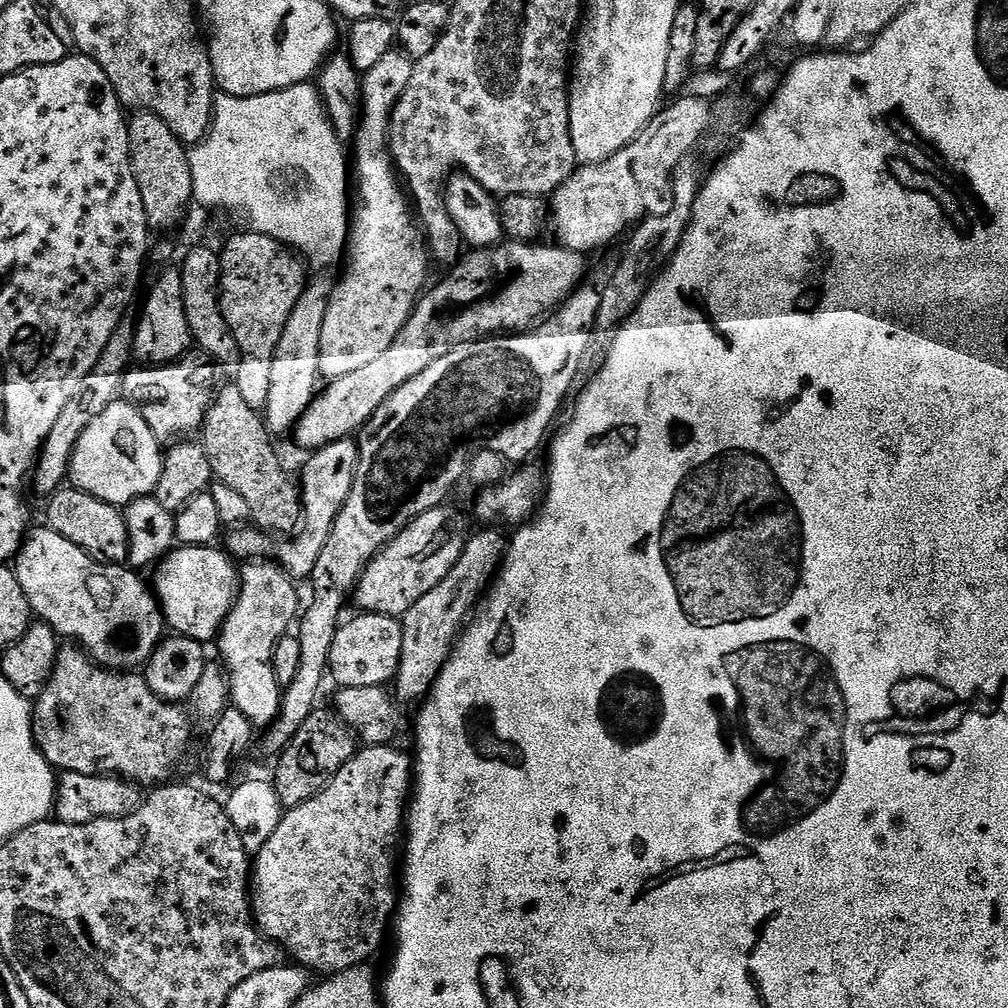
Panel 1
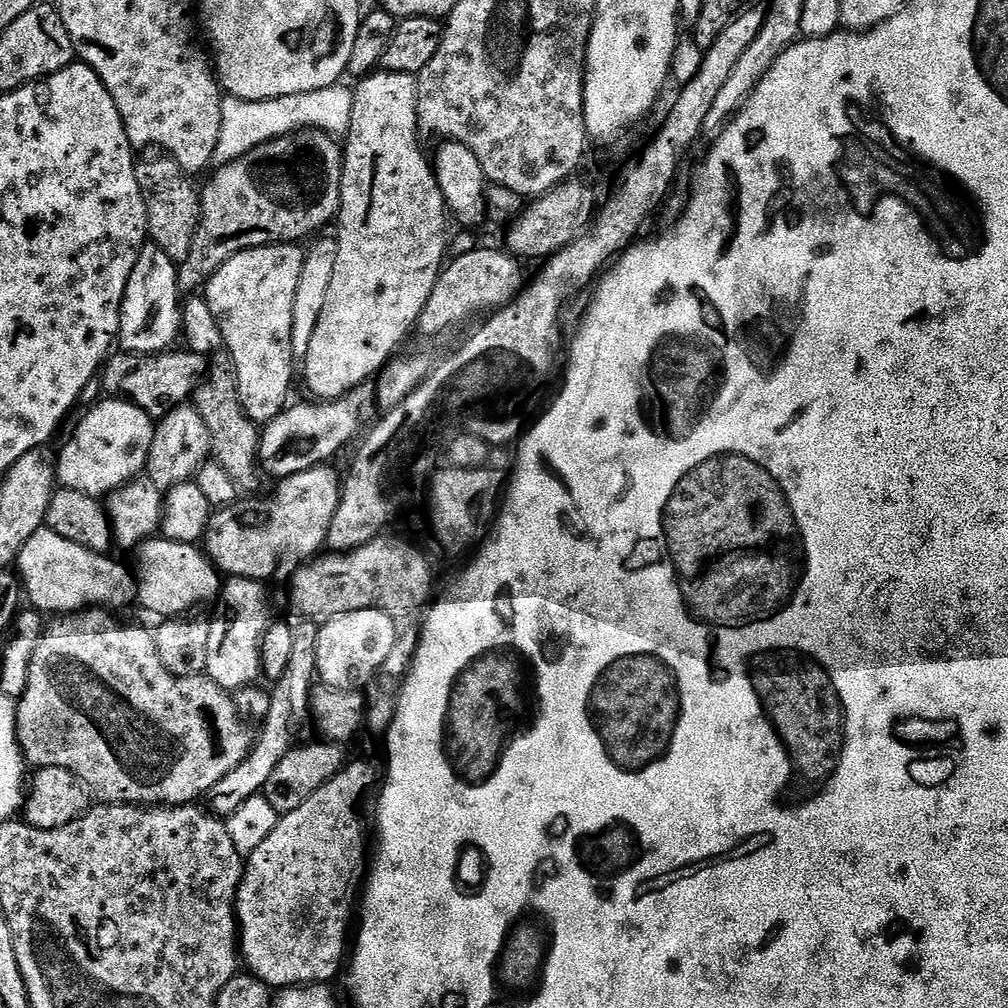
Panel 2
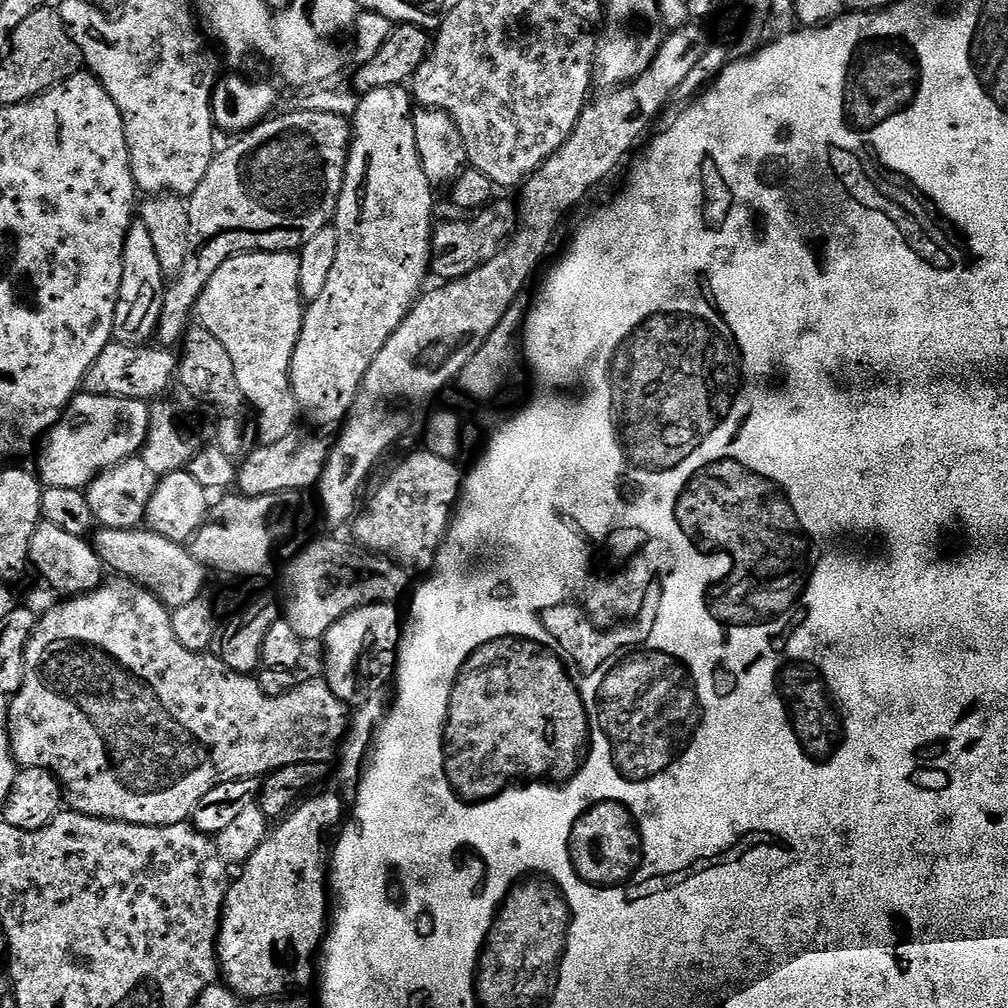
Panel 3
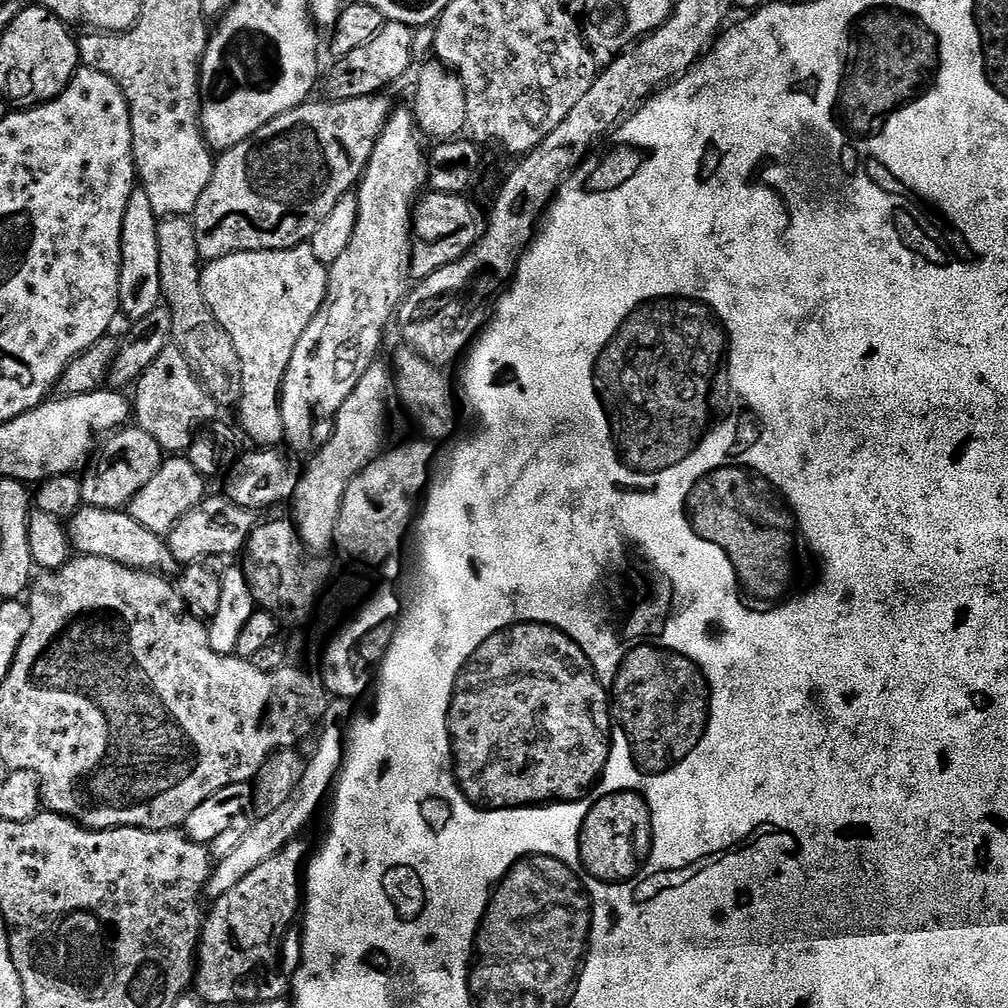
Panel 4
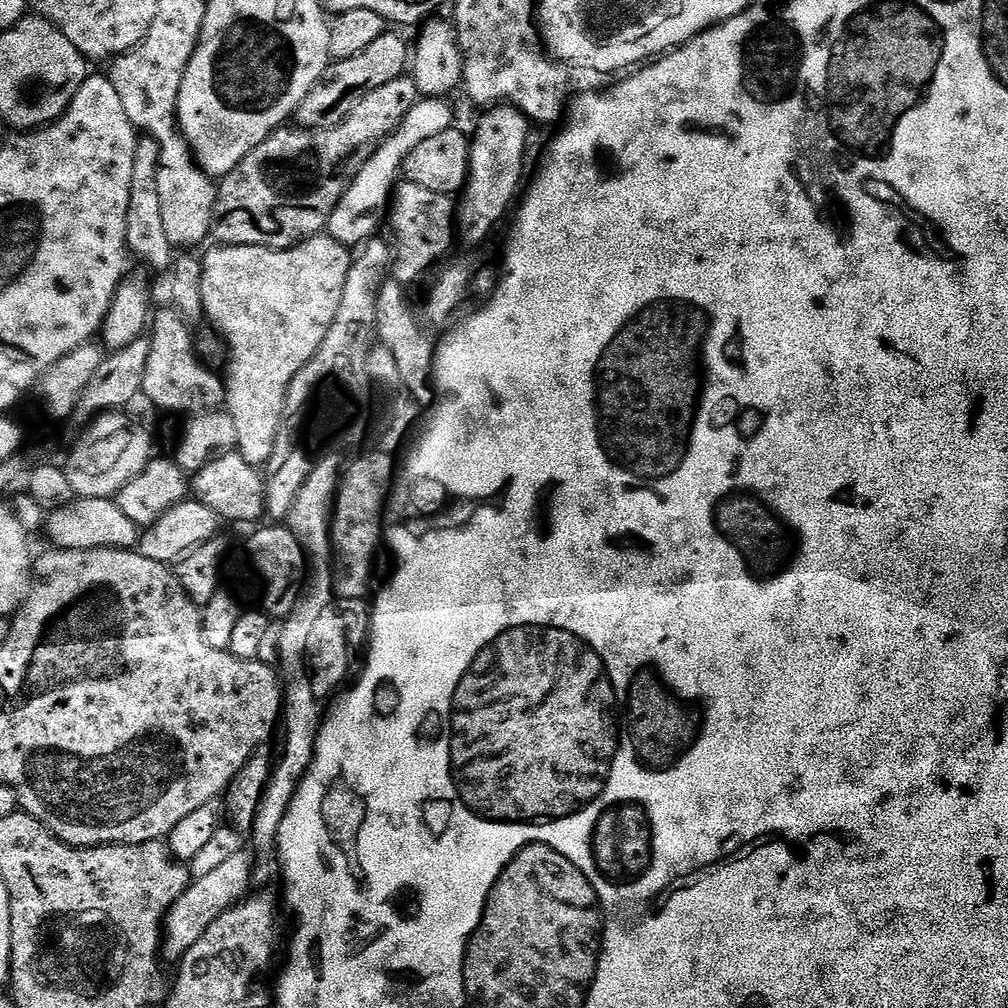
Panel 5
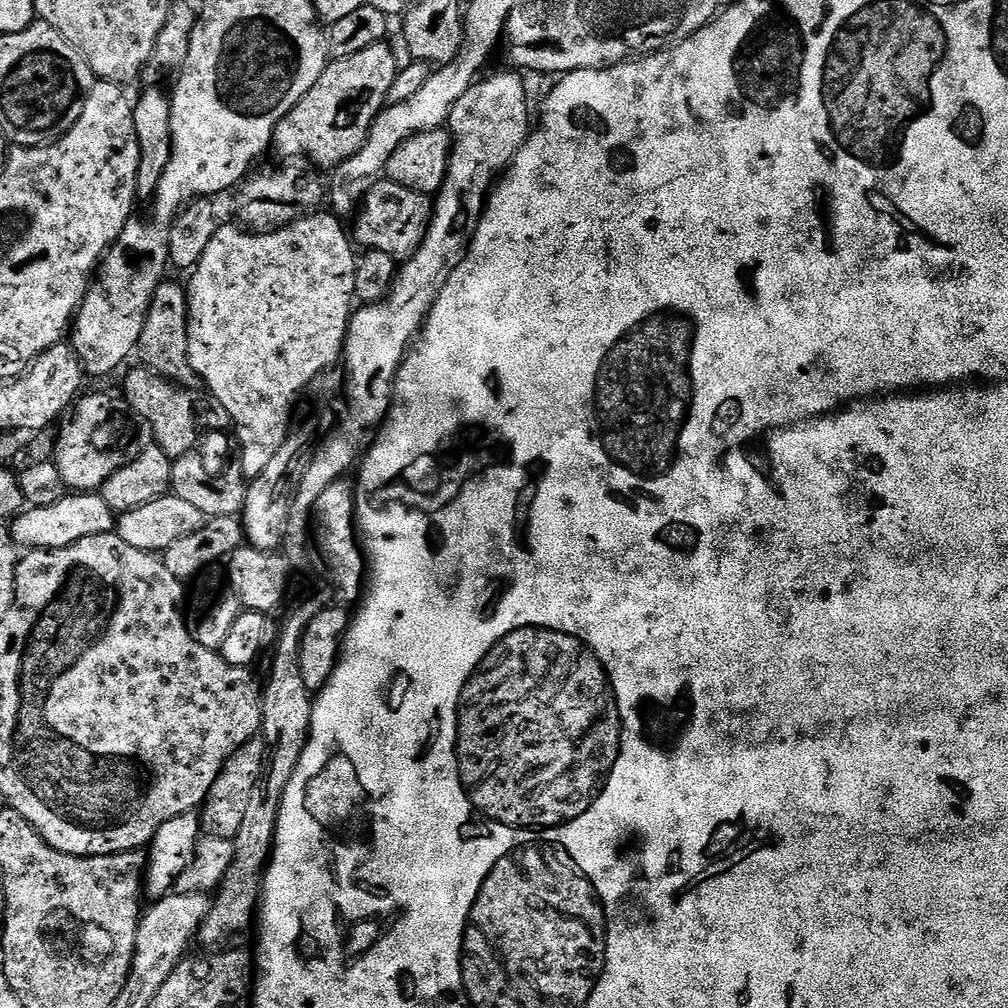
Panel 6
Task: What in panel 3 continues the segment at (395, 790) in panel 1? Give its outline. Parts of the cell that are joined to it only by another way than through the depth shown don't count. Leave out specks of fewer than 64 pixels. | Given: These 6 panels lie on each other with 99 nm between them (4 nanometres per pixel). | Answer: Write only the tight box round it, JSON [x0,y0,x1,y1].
[218,792,345,1002]

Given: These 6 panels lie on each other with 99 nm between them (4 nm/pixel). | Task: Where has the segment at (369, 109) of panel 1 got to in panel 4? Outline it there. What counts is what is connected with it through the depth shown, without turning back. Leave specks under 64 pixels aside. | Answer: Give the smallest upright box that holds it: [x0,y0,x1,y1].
[280,107,430,450]

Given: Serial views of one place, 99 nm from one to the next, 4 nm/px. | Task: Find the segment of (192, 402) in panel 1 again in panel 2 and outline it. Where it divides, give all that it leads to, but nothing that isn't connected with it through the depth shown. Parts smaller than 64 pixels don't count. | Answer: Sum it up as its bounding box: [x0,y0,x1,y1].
[102,350,210,410]

